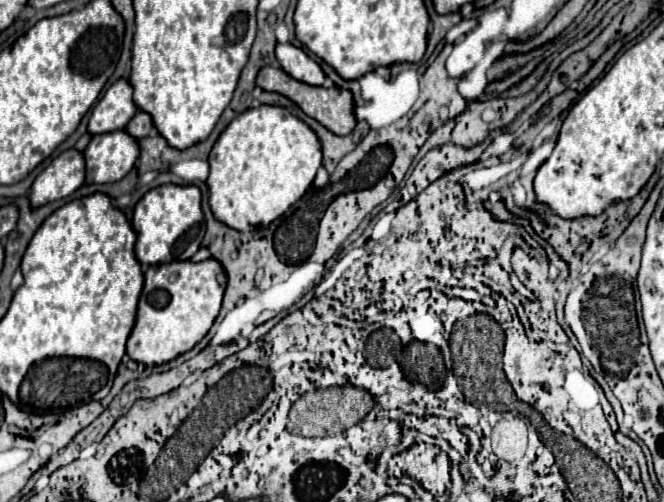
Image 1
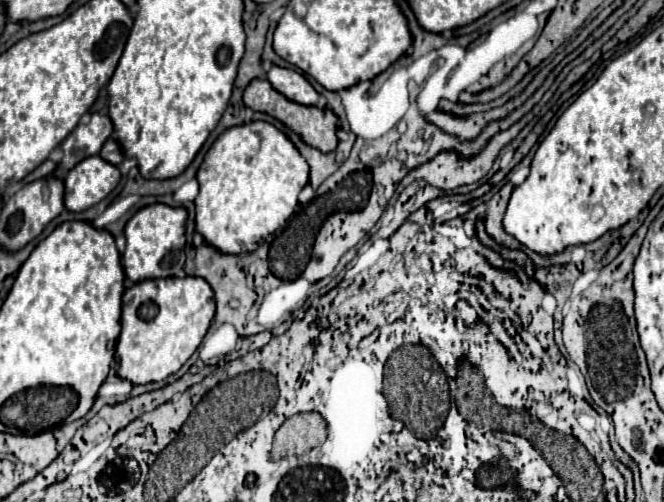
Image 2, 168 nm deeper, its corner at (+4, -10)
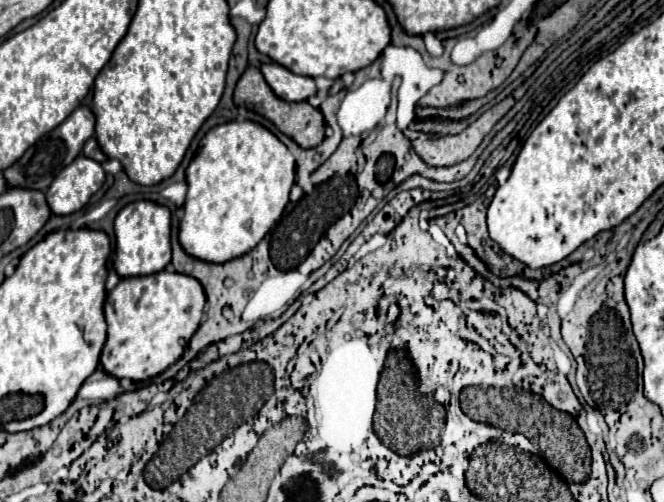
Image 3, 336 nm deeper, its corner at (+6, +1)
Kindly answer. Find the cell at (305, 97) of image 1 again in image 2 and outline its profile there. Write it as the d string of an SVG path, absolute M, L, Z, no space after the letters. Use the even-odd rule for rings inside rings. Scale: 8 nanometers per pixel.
M254 79L246 91L244 91L244 105L250 107L252 111L260 111L260 113L268 113L274 119L278 119L280 123L284 123L290 131L298 133L304 143L308 143L310 147L322 151L322 153L330 153L336 149L338 145L338 137L336 137L336 123L338 117L330 111L330 109L318 109L318 107L306 107L306 105L298 105L294 101L288 101L282 93L278 93L268 79Z

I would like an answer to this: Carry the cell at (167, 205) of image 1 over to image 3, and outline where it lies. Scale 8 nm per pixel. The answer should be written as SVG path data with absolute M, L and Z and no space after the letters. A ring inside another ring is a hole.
M150 200L132 202L118 212L118 216L114 220L114 232L116 232L114 268L122 278L146 276L146 274L154 274L154 272L168 268L168 264L172 260L168 206L162 206L162 204L156 204Z

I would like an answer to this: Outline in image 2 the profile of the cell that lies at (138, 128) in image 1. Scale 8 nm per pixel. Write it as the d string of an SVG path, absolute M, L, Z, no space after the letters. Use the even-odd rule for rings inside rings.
M110 137L106 143L104 143L104 147L102 147L102 151L98 153L102 159L106 159L106 163L114 163L114 165L120 165L122 161L124 161L124 157L122 157L122 151L120 151L120 145Z

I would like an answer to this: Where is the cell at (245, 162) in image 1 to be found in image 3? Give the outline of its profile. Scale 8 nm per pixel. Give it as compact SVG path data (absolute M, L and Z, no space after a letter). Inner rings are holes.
M232 120L214 126L200 140L200 150L186 170L186 182L188 194L184 202L184 218L180 222L180 244L184 244L192 256L200 256L200 260L222 264L224 260L250 252L282 216L290 200L290 188L296 182L296 162L288 148L268 128L250 120Z

